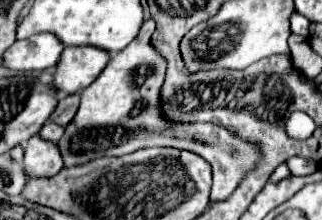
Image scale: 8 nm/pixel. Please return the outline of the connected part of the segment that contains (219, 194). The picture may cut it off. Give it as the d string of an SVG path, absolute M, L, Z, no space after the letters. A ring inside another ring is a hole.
M155 21L143 23L139 35L109 59L101 75L85 87L79 95L79 109L73 121L65 127L65 135L59 139L59 151L65 167L89 163L99 157L119 157L145 147L177 147L201 155L213 169L211 201L227 199L245 173L259 159L259 149L237 139L223 127L211 123L177 125L161 117L159 89L165 79L165 59L151 47L151 35Z

